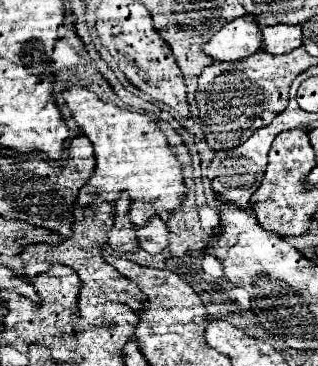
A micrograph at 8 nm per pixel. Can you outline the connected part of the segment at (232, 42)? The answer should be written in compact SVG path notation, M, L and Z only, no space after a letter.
M245 17L233 19L209 43L203 45L207 55L215 61L239 61L249 57L263 47L263 35L257 21L247 21Z

